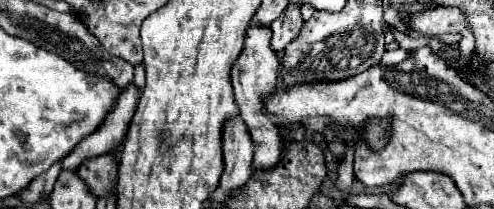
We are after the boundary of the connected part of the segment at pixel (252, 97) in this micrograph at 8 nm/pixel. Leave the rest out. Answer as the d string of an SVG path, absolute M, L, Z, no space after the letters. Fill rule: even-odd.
M251 24L245 32L243 50L231 68L231 84L233 84L233 92L235 92L235 104L239 106L239 116L245 122L249 136L253 140L253 146L255 146L253 166L259 170L277 166L277 162L281 158L281 138L279 138L277 126L263 112L263 98L269 96L269 92L273 92L273 86L277 84L277 74L279 74L279 58L271 50L269 42L271 42L271 28L261 26L261 24Z

